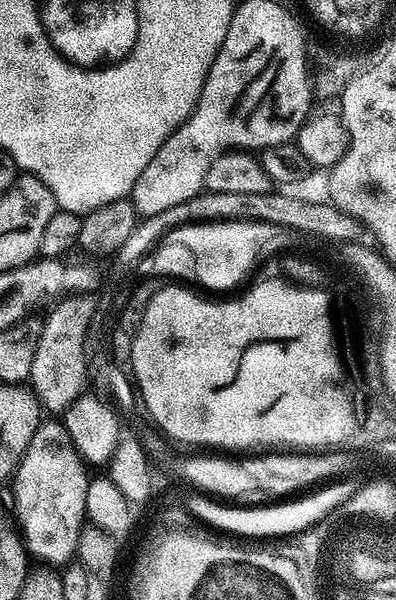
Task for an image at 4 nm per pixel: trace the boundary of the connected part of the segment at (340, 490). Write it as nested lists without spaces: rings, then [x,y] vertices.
[[[331,482],[318,490],[297,496],[293,499],[283,500],[281,503],[264,503],[246,507],[243,508],[246,510],[239,514],[231,514],[228,509],[220,508],[217,526],[221,526],[221,528],[226,529],[229,533],[237,531],[238,534],[253,539],[264,539],[260,537],[278,539],[300,534],[320,522],[327,513],[336,510],[337,507],[348,501],[356,488],[355,484],[340,482]]]

